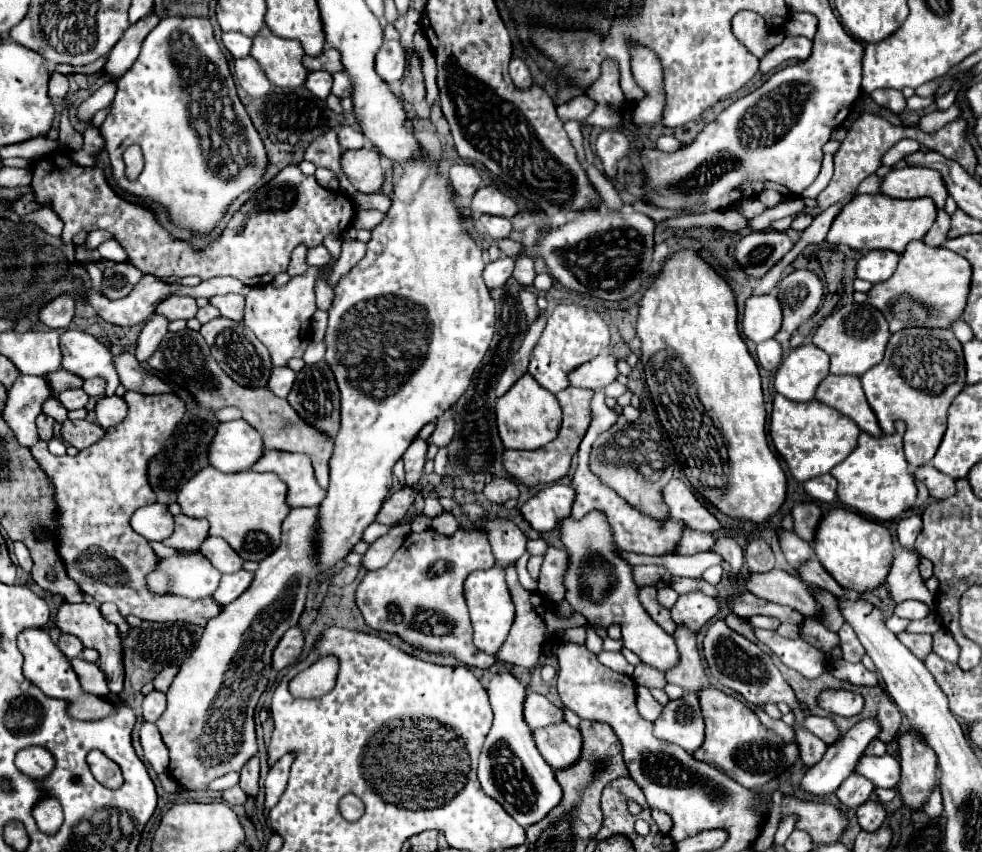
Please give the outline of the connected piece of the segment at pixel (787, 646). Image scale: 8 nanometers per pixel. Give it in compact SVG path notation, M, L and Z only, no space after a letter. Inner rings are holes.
M754 628L754 634L760 642L764 642L788 668L796 670L798 674L807 679L817 678L824 670L827 664L825 654L818 652L818 649L802 642L800 638L796 640L786 640L780 638L772 630L760 630Z

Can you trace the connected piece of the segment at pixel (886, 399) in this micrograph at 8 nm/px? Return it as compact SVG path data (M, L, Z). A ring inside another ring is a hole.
M906 328L892 334L882 362L860 378L868 404L884 434L895 432L896 420L906 422L904 452L908 464L914 468L924 466L934 458L946 432L946 410L964 388L964 380L966 366L962 344L954 338L952 330L940 328Z

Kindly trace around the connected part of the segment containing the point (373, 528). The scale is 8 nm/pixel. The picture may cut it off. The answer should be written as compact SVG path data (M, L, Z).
M374 522L374 524L370 524L366 530L364 530L364 536L362 536L362 542L368 542L368 544L372 544L376 538L380 538L380 536L384 536L386 532L390 530L390 526L382 526L382 524L378 524L378 522Z

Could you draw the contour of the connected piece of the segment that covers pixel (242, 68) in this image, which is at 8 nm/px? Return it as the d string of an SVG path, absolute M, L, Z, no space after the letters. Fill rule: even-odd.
M246 56L246 58L238 58L234 60L234 70L236 70L236 78L238 78L238 84L252 96L252 98L262 98L270 92L270 82L264 74L264 70L260 68L260 64L252 58L252 56Z

